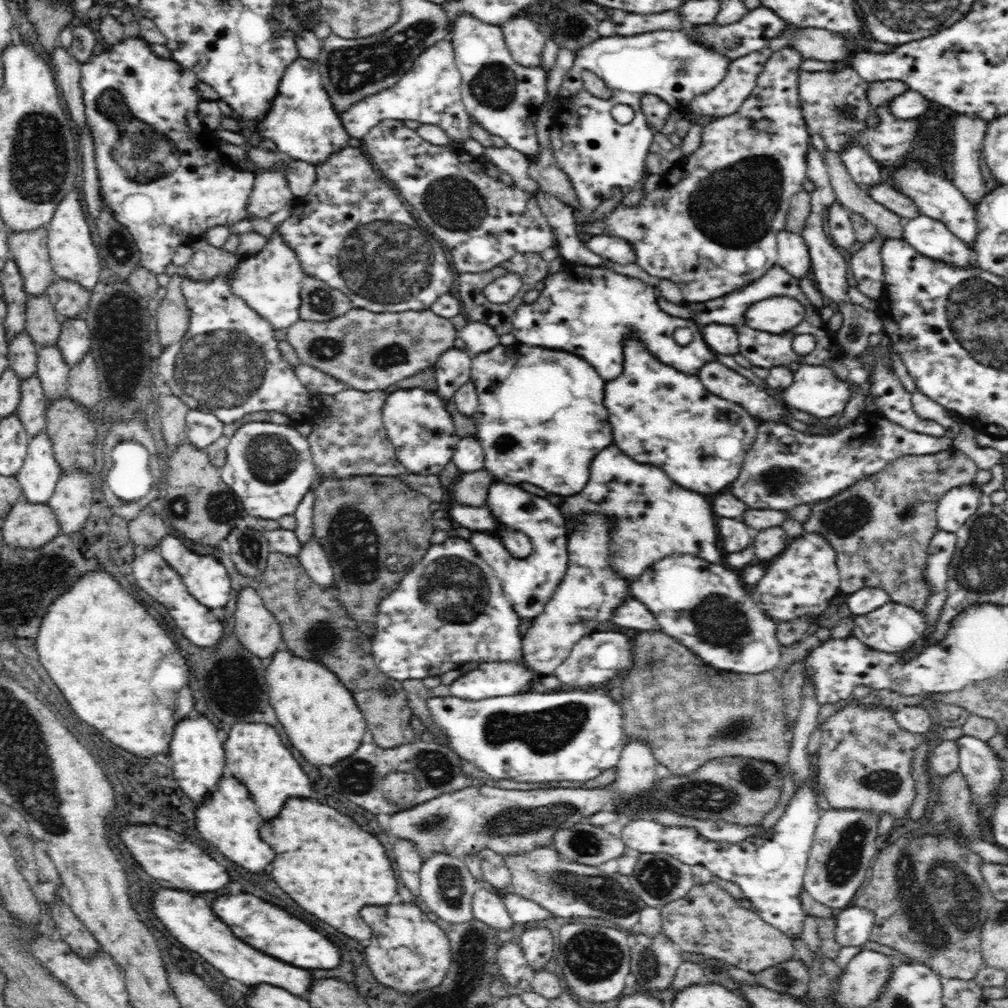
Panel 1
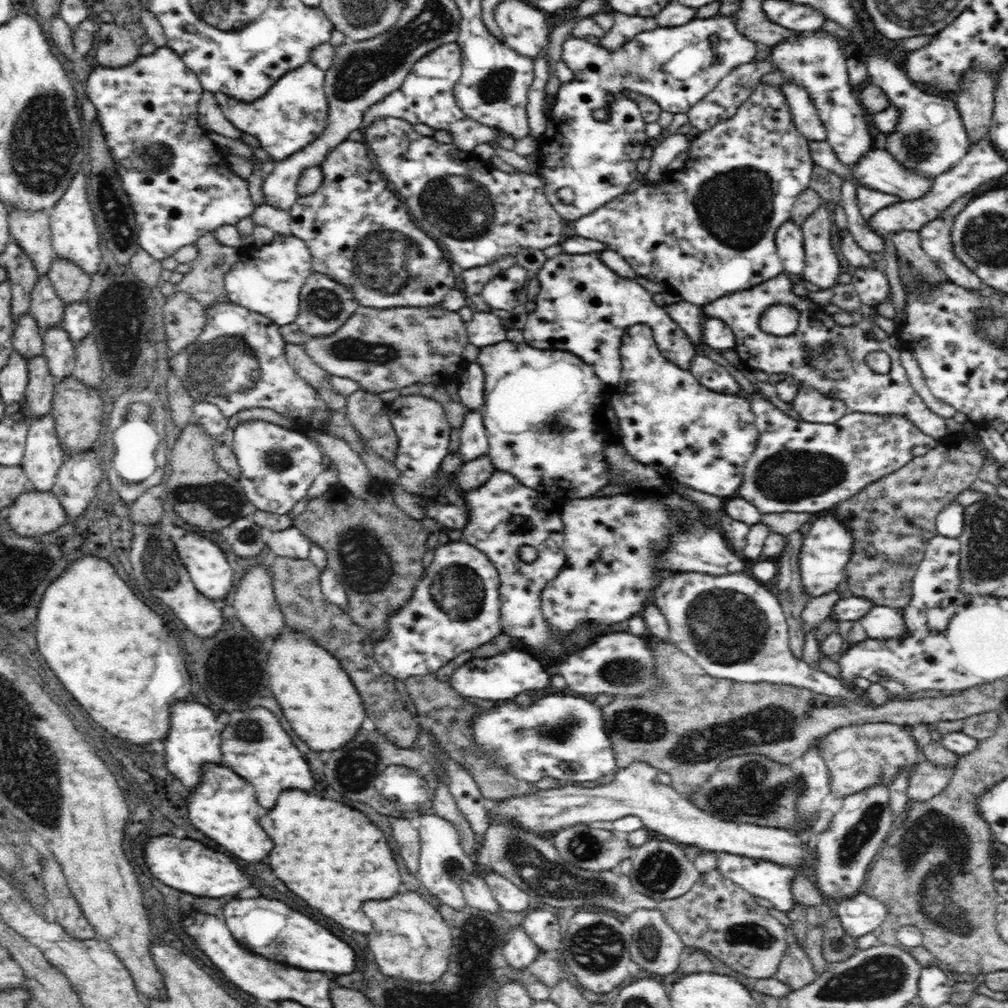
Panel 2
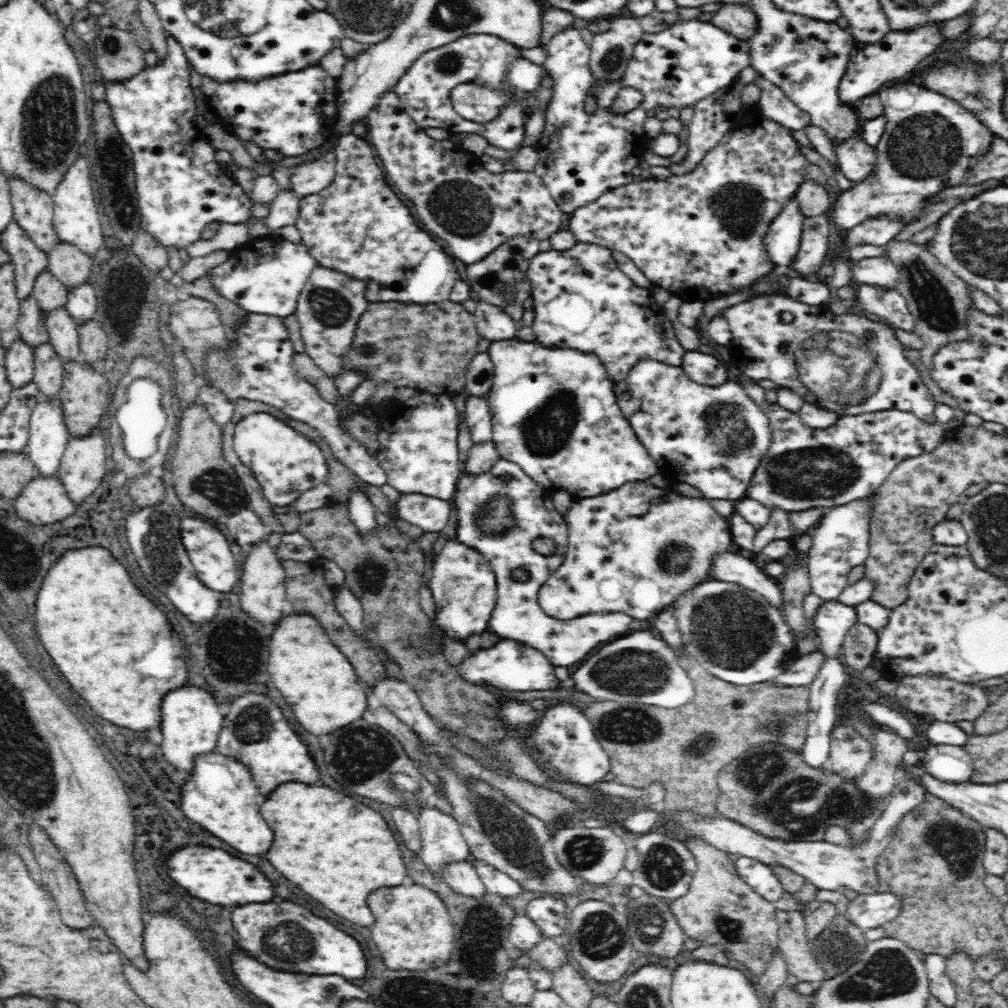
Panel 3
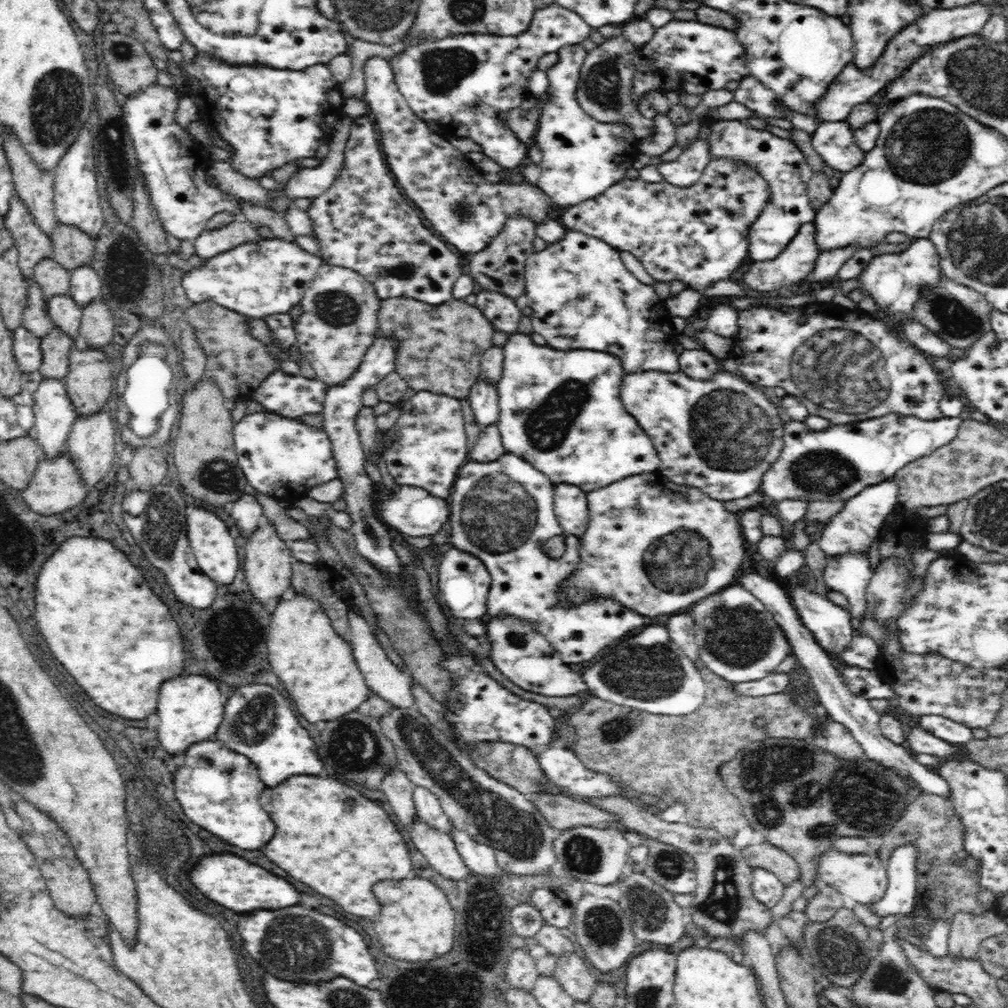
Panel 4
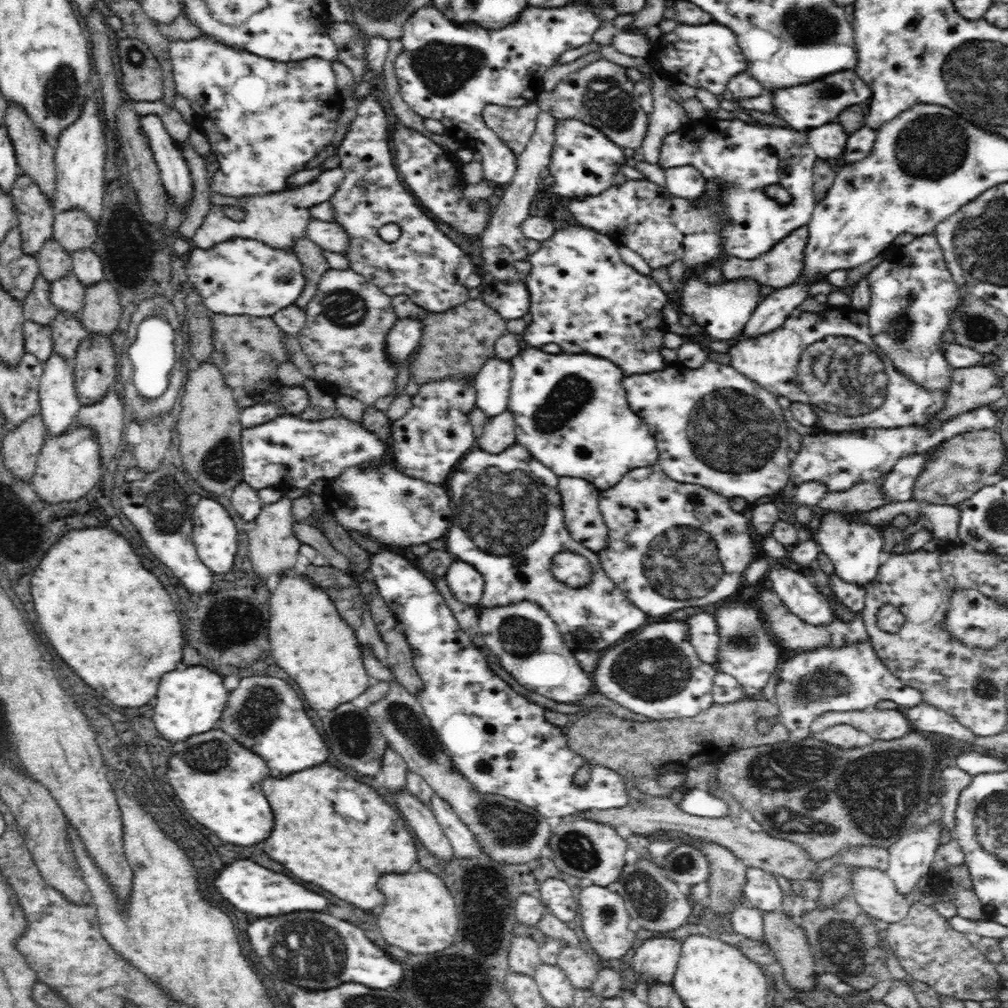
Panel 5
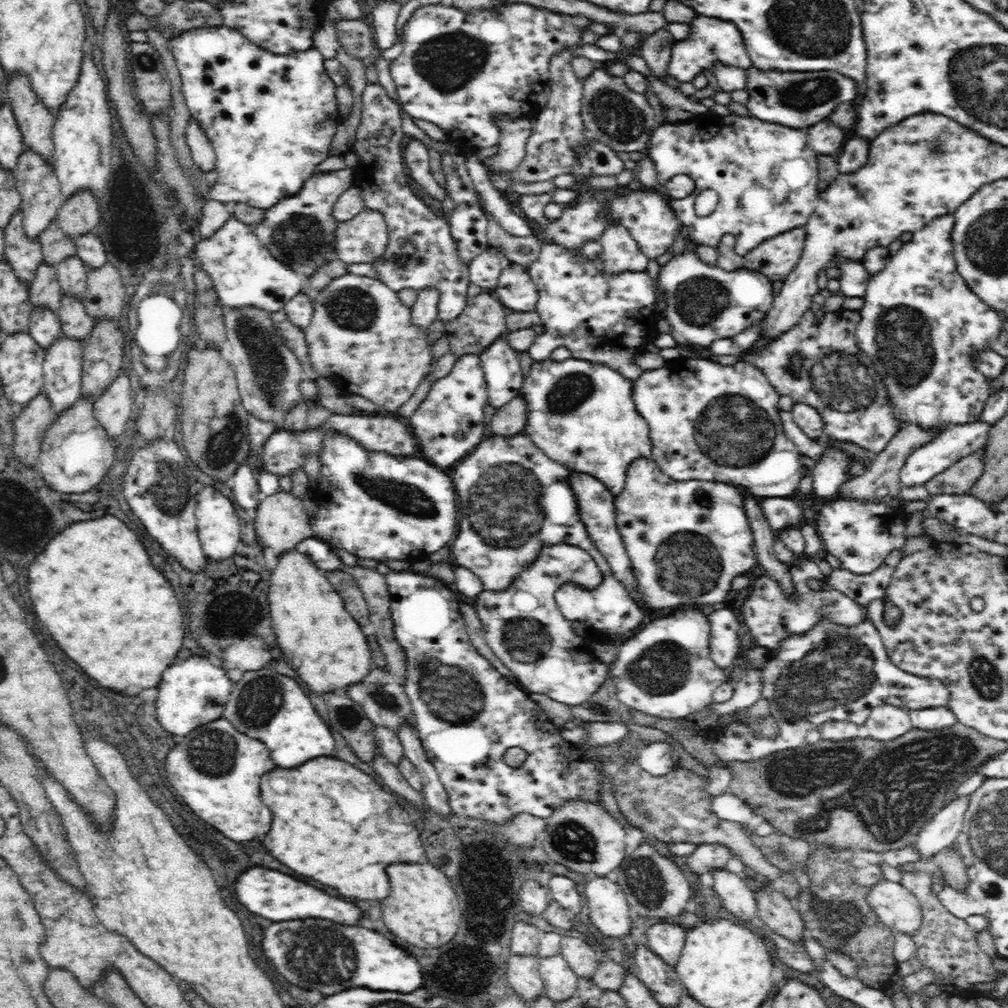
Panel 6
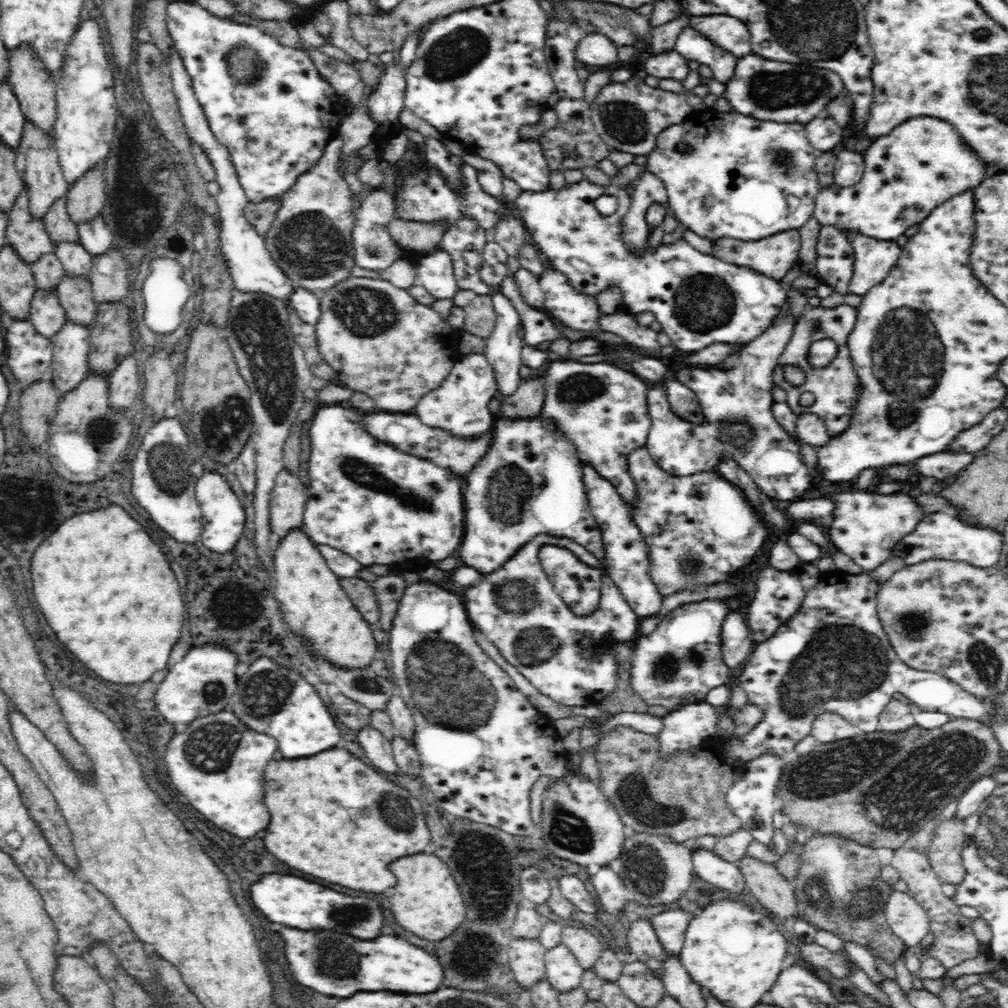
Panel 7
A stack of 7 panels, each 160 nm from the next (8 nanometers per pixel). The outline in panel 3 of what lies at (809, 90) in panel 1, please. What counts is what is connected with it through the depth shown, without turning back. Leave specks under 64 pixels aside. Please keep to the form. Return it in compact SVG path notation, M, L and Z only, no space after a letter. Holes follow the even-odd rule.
M757 78L754 84L761 90L757 105L766 120L780 123L793 131L803 130L811 125L810 116L789 100L778 86L764 78Z

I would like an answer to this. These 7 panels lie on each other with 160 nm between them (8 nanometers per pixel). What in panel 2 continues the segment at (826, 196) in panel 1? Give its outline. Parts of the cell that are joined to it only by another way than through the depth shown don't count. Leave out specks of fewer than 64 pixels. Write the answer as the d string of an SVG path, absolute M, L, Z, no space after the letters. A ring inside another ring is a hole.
M823 205L801 224L805 250L805 269L801 278L824 290L838 285L842 272L838 254L832 248L831 213L831 207Z

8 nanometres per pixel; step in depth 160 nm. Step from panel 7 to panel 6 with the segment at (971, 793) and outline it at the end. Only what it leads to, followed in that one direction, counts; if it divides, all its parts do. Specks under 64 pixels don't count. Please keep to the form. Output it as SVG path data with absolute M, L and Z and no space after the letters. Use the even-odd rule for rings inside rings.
M970 794L965 797L954 798L942 810L939 810L927 822L913 842L914 848L920 853L922 860L931 863L936 852L951 846L963 832L965 812L969 807Z

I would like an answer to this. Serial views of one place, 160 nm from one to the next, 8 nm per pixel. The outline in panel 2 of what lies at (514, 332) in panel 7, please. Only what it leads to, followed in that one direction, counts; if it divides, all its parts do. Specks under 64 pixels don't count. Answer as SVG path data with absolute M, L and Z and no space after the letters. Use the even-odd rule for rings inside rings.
M466 410L464 422L460 427L459 458L468 462L487 454L489 442L486 429L479 410Z

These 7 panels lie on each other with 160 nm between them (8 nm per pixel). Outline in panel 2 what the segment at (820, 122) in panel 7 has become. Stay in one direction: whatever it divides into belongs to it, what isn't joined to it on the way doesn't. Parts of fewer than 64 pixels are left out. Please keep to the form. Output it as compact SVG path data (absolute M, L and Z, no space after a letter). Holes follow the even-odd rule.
M875 145L852 169L854 179L864 183L866 188L899 196L902 201L919 200L934 184L934 180L903 170L902 165L879 145Z

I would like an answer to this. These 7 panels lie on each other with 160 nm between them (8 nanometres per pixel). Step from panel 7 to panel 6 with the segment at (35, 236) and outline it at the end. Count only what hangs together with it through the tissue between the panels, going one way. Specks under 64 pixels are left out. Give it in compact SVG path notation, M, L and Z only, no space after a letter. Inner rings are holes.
M18 210L10 218L4 231L4 259L12 263L13 270L26 283L34 280L35 271L43 263L44 254L38 237L30 237L25 233L23 220L25 212Z

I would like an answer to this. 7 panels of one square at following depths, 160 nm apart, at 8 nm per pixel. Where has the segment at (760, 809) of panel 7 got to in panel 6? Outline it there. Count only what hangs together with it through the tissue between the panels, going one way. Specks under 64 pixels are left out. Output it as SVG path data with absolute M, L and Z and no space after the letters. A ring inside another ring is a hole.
M729 792L714 796L712 811L722 820L738 822L752 834L754 834L756 824L760 820L741 798Z

